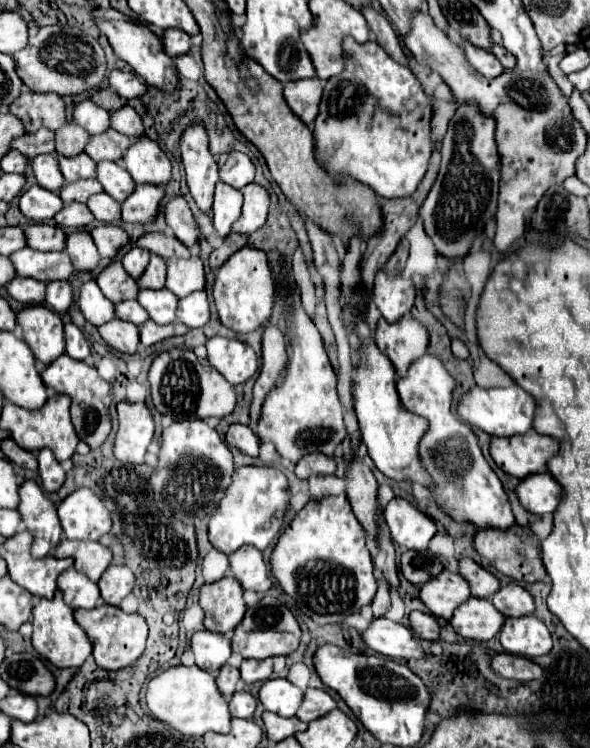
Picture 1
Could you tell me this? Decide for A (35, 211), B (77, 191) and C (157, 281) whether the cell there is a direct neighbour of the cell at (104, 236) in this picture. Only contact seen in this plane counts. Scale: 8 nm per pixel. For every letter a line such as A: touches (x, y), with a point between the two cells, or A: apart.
A: apart
B: apart
C: apart

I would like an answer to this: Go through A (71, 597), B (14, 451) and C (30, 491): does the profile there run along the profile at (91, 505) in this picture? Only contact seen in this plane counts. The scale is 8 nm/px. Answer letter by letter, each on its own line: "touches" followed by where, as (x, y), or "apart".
A: apart
B: apart
C: touches (59, 520)

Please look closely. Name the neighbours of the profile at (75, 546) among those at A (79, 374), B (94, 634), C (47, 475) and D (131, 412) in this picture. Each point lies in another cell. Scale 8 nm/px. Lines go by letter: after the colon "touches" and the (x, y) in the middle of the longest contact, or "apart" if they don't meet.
A: apart
B: apart
C: apart
D: apart

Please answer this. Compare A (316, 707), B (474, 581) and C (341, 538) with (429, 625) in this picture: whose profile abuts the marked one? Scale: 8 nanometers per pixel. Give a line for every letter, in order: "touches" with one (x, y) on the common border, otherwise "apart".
A: apart
B: apart
C: apart

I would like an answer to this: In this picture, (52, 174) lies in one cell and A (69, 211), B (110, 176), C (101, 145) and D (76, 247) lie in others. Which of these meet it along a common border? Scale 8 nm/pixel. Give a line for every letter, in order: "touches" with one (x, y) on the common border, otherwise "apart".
A: apart
B: apart
C: apart
D: apart

